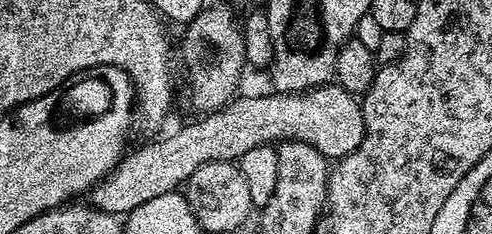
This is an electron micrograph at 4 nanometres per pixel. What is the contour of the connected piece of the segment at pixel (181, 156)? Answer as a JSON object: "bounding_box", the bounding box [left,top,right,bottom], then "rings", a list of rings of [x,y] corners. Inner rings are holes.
{"bounding_box":[88,84,365,216],"rings":[[[336,84],[316,86],[313,90],[296,94],[268,93],[261,94],[258,98],[234,97],[233,101],[226,106],[221,106],[218,110],[210,110],[204,116],[198,117],[201,118],[198,122],[193,122],[190,126],[185,126],[182,130],[177,130],[174,134],[159,139],[158,142],[149,142],[146,146],[139,147],[138,150],[130,149],[117,163],[117,167],[107,176],[100,178],[93,185],[93,189],[88,191],[88,205],[108,214],[127,216],[132,210],[139,208],[139,204],[147,204],[147,200],[155,200],[155,196],[180,191],[185,181],[199,168],[203,168],[203,164],[237,162],[243,156],[243,152],[248,152],[250,148],[256,146],[280,144],[286,140],[302,142],[311,144],[311,148],[315,148],[323,157],[330,160],[346,158],[351,152],[355,152],[355,148],[359,148],[365,129],[358,95],[347,92]]]}

